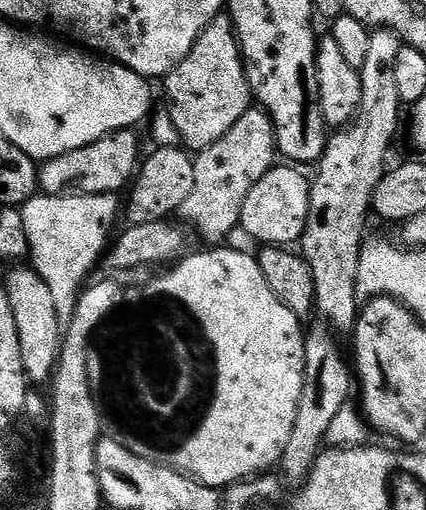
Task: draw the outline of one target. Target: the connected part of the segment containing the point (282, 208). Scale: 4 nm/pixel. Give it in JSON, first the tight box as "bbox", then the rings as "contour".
{"bbox":[239,167,311,247],"contour":[[[276,167],[270,169],[249,191],[249,199],[245,199],[245,207],[241,211],[239,224],[242,232],[247,232],[255,241],[263,241],[264,246],[277,245],[291,247],[302,238],[305,223],[309,215],[309,195],[311,194],[311,181],[303,178],[298,168]]]}

